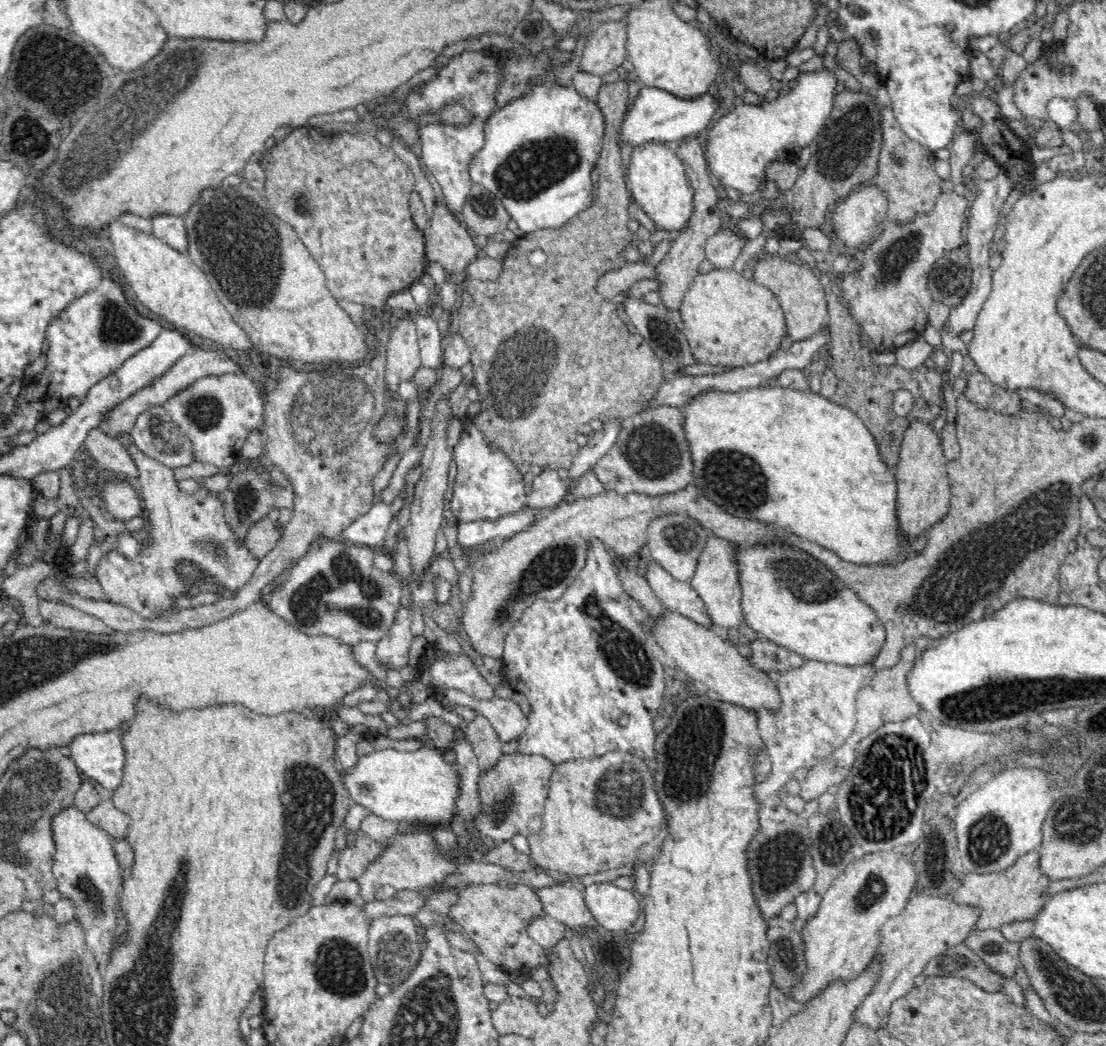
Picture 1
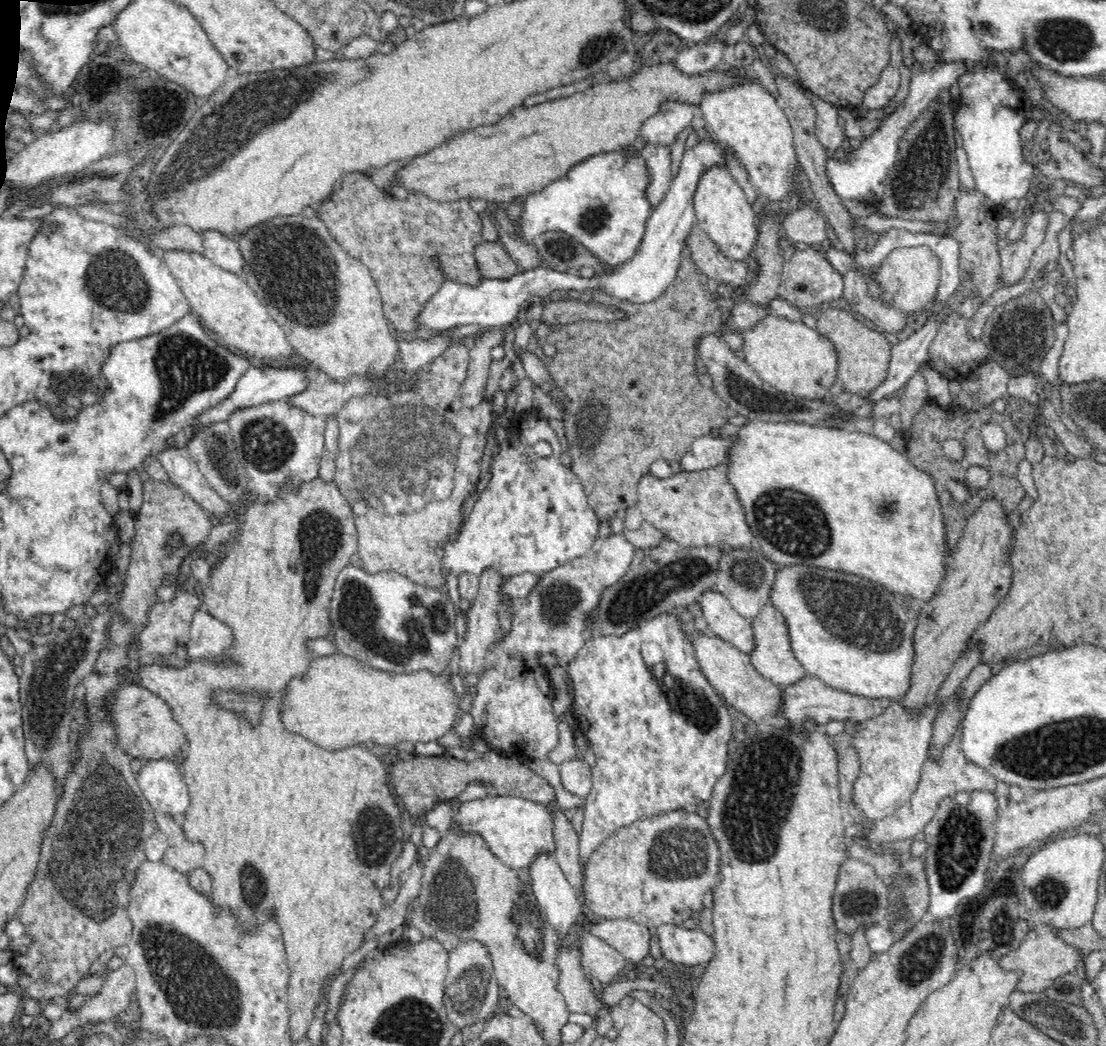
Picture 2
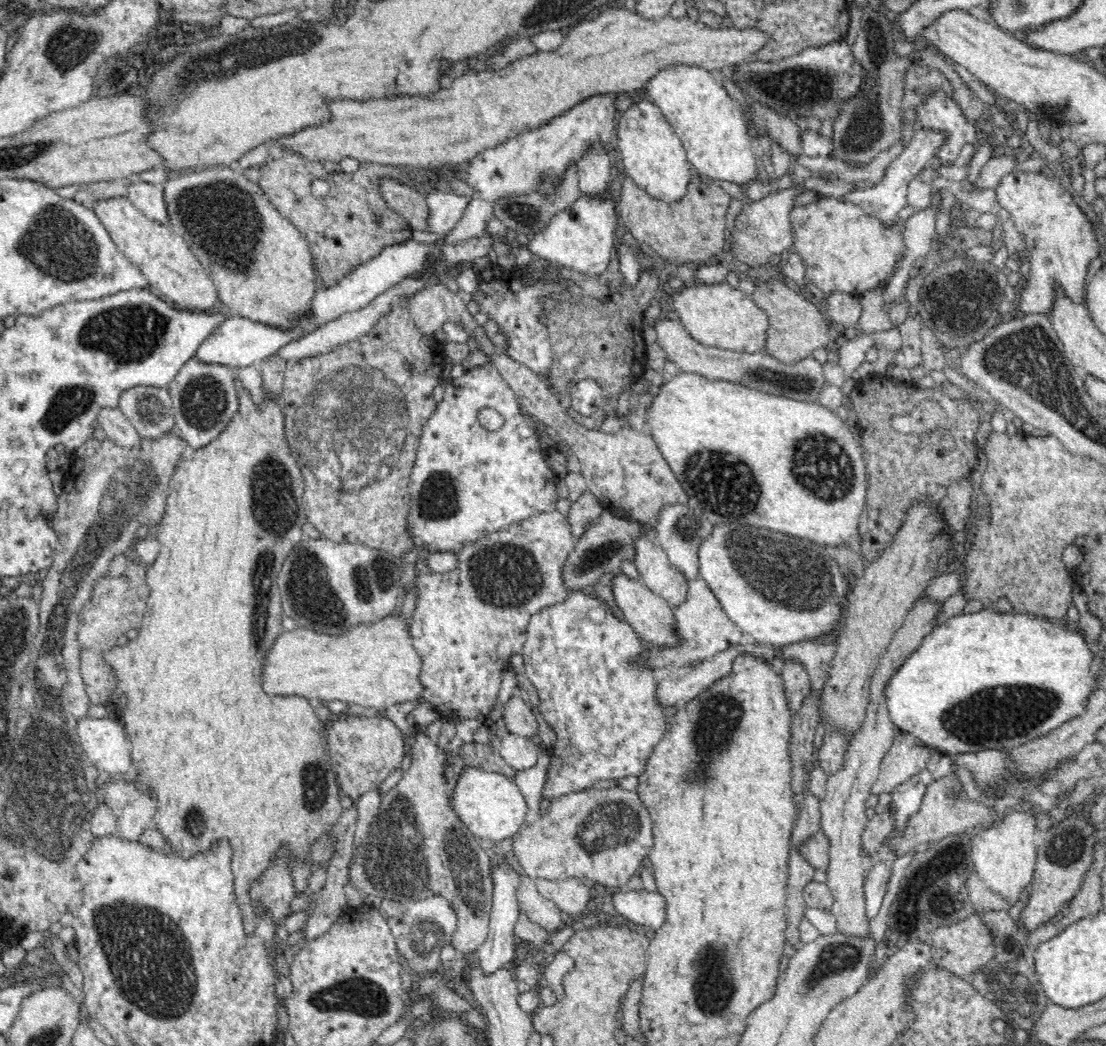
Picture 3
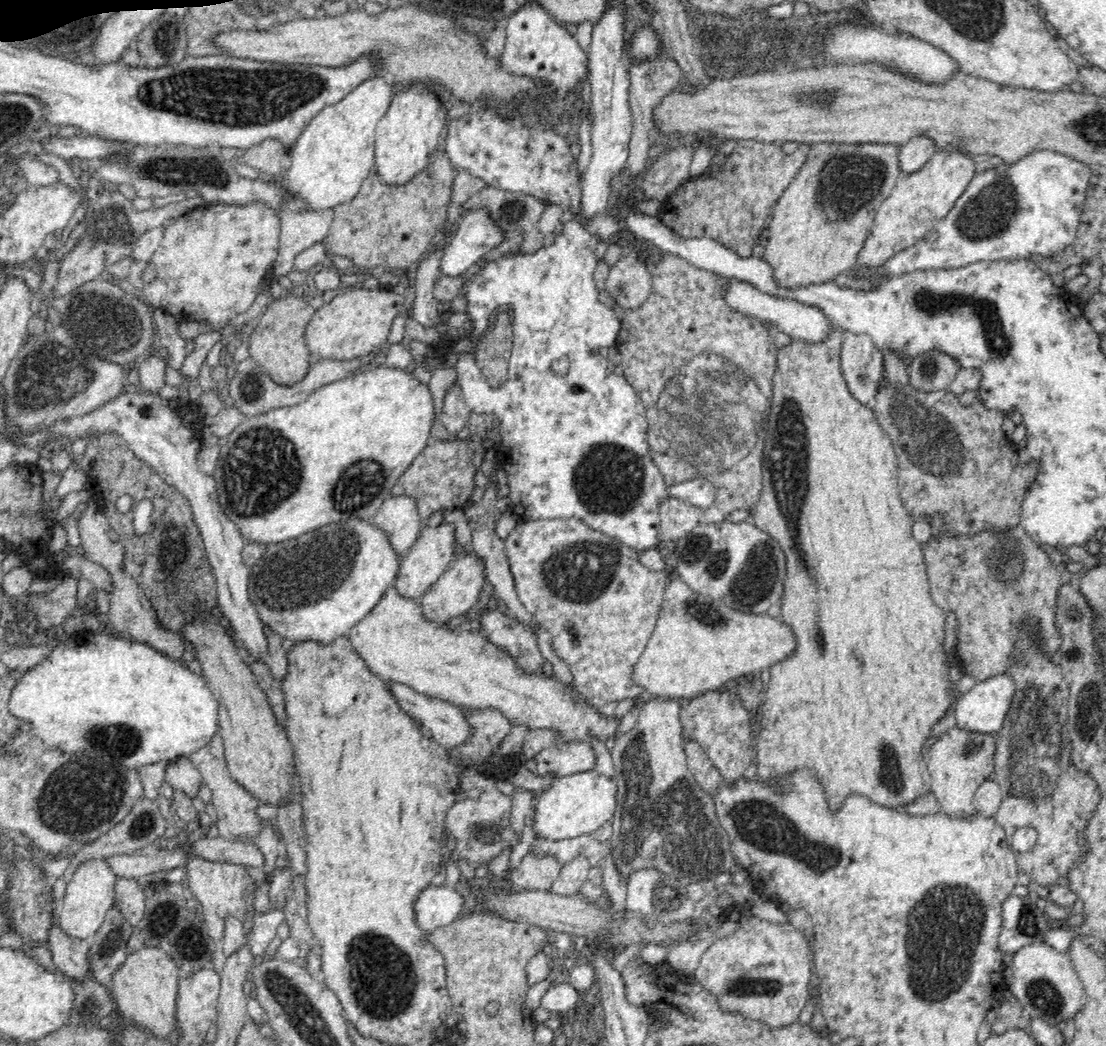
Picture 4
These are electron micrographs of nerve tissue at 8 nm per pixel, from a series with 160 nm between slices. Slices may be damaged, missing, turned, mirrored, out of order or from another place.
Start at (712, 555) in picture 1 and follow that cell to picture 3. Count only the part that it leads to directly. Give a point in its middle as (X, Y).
(703, 629)

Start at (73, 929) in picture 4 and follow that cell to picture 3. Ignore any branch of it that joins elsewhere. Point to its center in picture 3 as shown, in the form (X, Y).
(1004, 857)

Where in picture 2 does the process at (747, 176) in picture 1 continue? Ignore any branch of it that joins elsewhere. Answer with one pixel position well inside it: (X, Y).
(862, 177)

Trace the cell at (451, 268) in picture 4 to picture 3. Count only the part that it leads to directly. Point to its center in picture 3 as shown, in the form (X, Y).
(581, 239)

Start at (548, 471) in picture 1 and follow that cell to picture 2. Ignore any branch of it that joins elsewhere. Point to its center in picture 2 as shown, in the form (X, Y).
(513, 711)

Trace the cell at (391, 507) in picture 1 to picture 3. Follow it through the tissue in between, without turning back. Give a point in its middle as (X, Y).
(467, 482)

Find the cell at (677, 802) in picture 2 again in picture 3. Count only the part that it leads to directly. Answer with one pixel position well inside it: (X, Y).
(603, 704)

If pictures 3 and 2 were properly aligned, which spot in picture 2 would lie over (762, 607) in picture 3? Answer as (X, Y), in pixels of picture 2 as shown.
(825, 648)

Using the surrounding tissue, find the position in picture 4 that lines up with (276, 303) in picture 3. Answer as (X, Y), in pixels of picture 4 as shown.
(790, 278)

